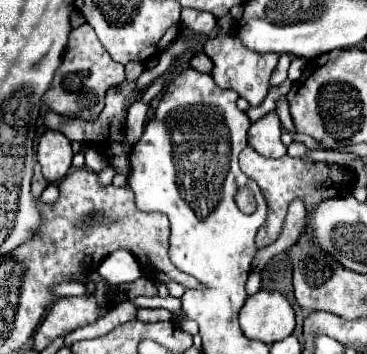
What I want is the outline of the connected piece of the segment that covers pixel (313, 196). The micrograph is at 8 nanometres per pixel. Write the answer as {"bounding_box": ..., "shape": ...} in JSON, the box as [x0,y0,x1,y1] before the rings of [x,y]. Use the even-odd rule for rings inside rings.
{"bounding_box":[239,147,351,249],"shape":[[[245,147],[241,151],[239,165],[241,165],[241,171],[245,175],[255,179],[255,183],[261,187],[261,191],[267,199],[267,223],[259,229],[255,237],[258,249],[269,246],[279,237],[287,207],[293,199],[297,199],[297,197],[303,199],[305,205],[307,205],[307,211],[311,211],[317,205],[317,201],[323,201],[323,199],[329,199],[329,197],[341,197],[341,195],[347,195],[351,191],[351,175],[341,165],[303,163],[301,159],[295,159],[295,157],[289,157],[289,155],[285,155],[281,159],[267,159],[267,157],[261,157],[251,147]]]}

